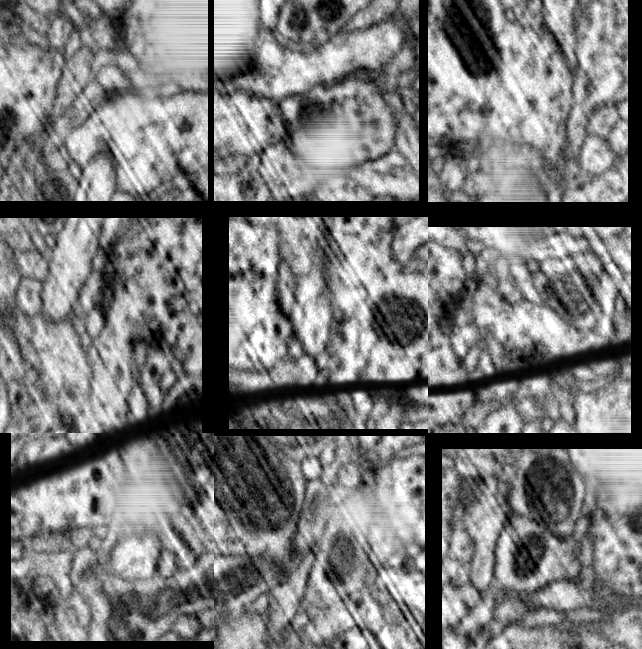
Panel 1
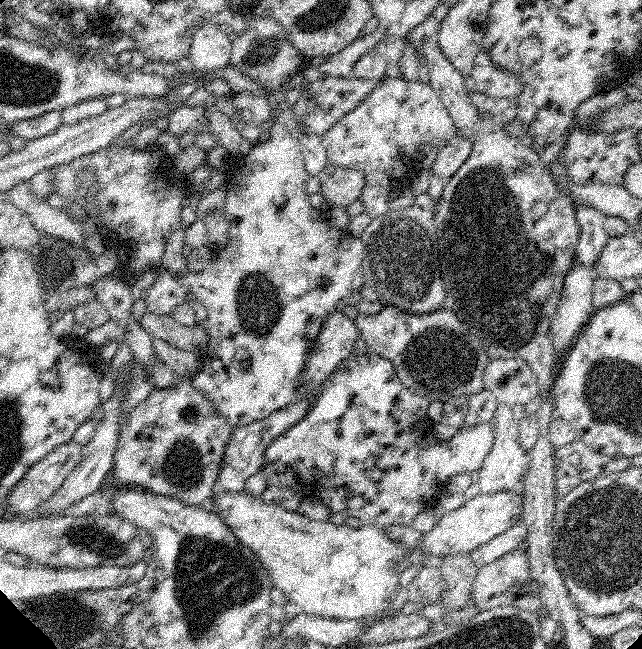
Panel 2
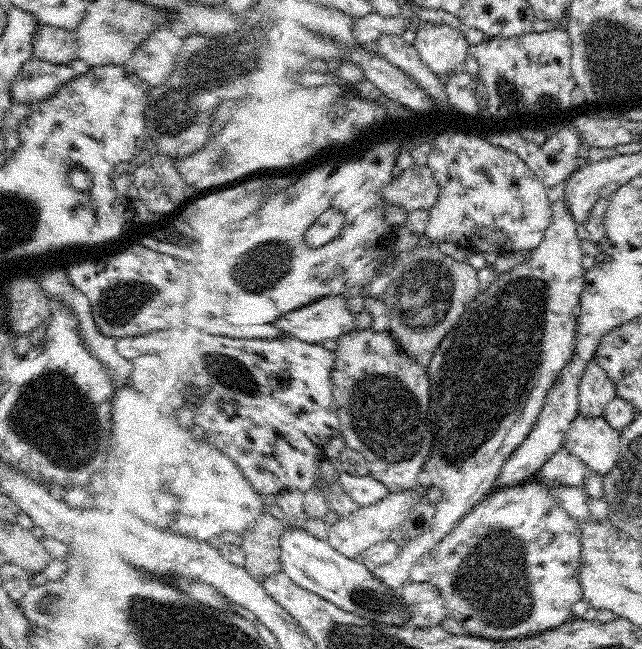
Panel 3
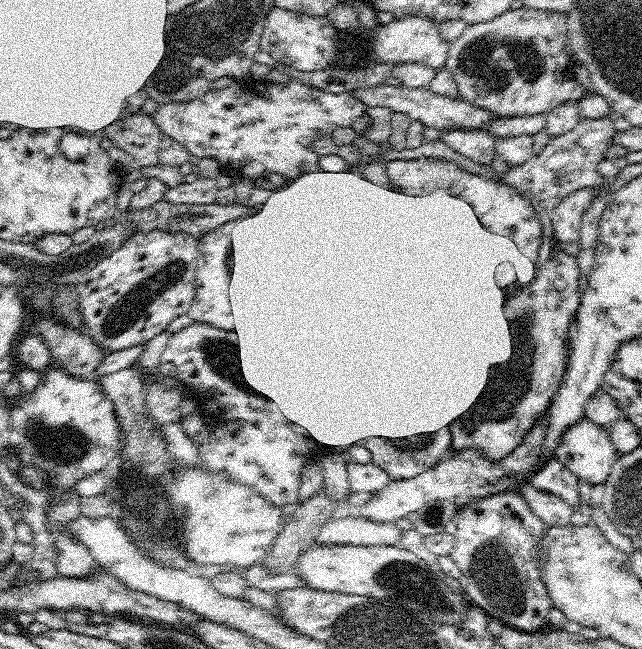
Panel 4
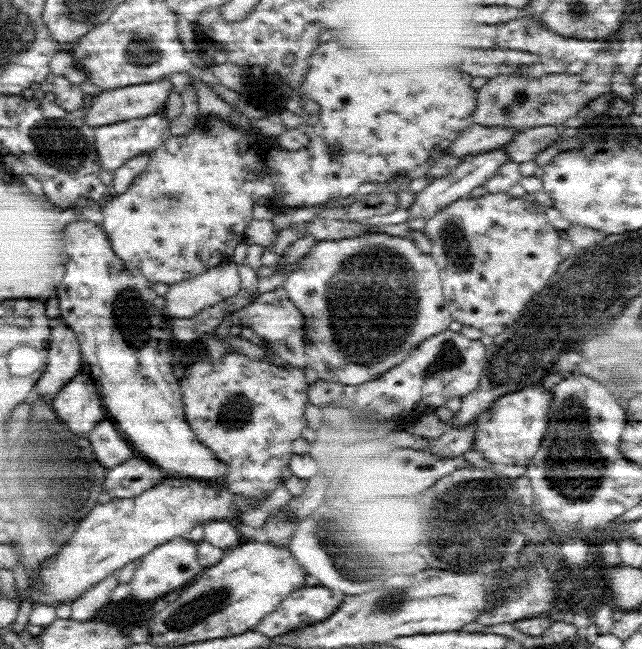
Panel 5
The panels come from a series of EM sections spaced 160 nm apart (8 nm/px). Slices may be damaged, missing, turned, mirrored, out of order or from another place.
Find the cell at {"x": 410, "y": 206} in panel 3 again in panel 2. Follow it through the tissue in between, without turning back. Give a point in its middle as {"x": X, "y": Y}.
{"x": 340, "y": 186}

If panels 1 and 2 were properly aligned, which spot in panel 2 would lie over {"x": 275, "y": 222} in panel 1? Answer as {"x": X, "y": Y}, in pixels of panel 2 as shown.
{"x": 292, "y": 449}

